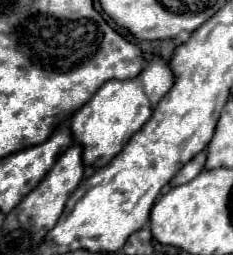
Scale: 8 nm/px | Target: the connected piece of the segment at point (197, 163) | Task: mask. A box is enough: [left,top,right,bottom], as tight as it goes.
[171,151,207,185]

